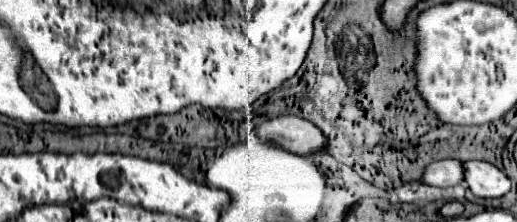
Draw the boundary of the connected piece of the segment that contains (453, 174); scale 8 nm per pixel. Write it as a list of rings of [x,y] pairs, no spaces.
[[[444,159],[444,161],[430,163],[420,183],[426,183],[430,187],[452,187],[452,185],[462,183],[462,179],[464,179],[462,163],[454,159]]]

